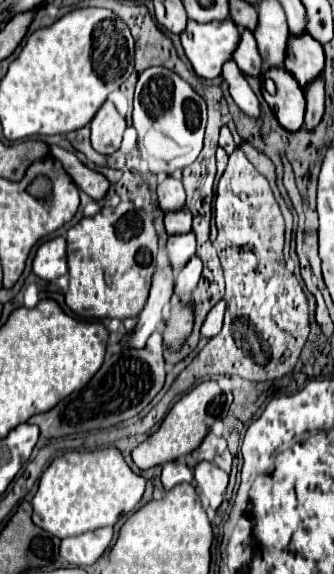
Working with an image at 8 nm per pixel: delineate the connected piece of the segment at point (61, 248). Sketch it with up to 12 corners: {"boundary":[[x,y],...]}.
{"boundary":[[64,237],[38,247],[34,273],[54,281],[68,273]]}

